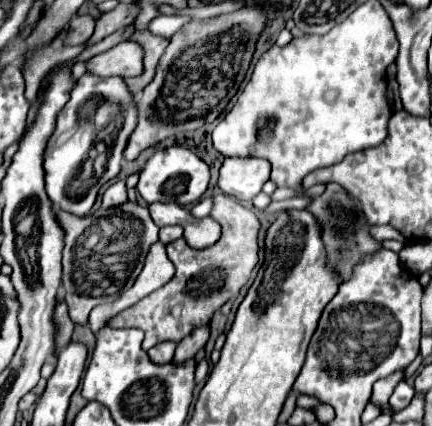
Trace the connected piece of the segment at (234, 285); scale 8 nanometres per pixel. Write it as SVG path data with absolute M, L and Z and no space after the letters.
M216 194L212 206L212 218L222 226L222 236L216 244L196 250L186 244L184 238L178 238L166 246L168 258L172 260L176 274L174 278L158 288L156 292L144 296L134 306L116 314L108 324L112 328L140 328L144 330L144 350L152 348L154 344L172 340L180 342L188 336L194 328L208 326L212 314L220 310L222 304L236 298L240 288L250 280L252 270L258 264L258 234L260 234L260 220L258 216L244 208L238 200L230 196Z

